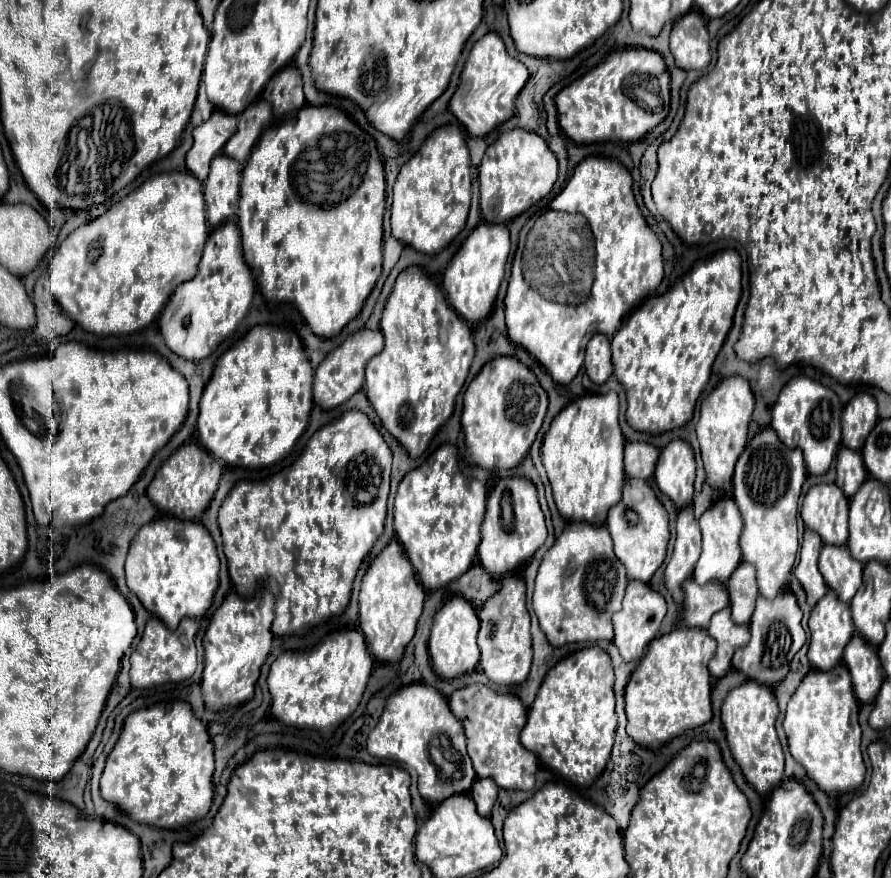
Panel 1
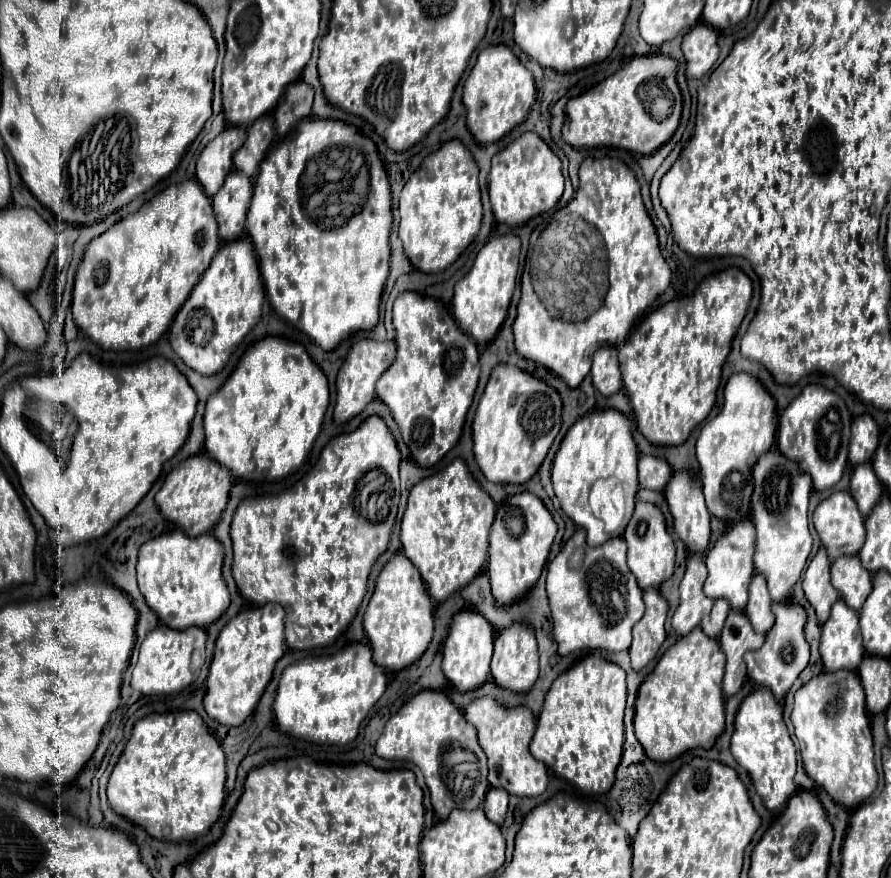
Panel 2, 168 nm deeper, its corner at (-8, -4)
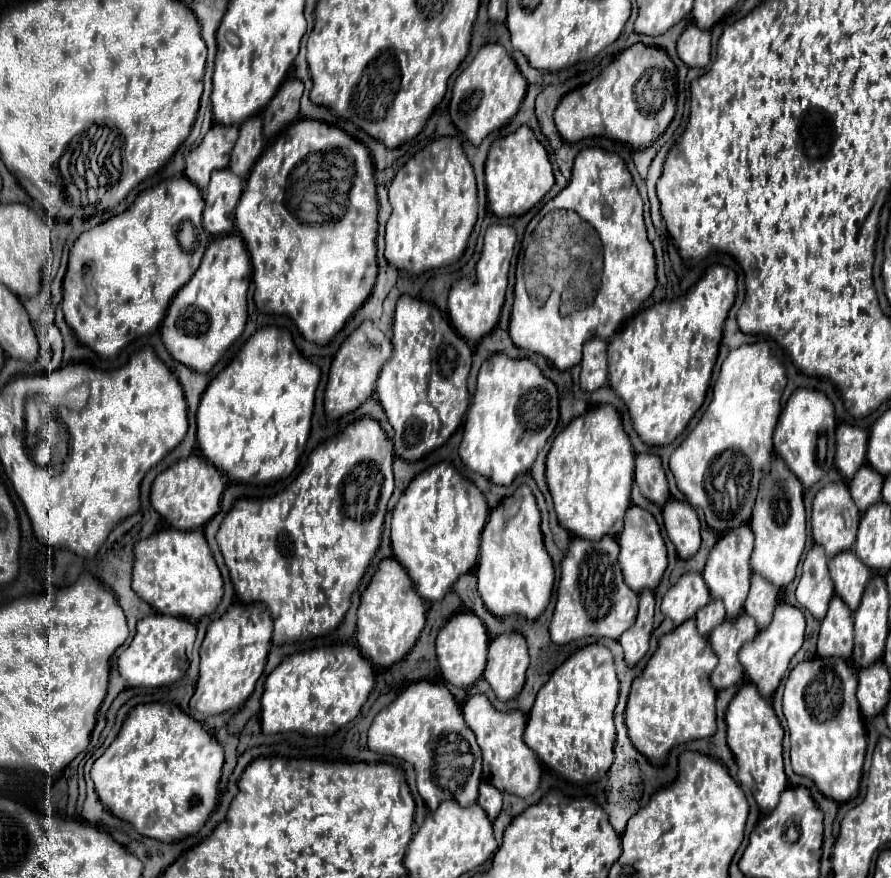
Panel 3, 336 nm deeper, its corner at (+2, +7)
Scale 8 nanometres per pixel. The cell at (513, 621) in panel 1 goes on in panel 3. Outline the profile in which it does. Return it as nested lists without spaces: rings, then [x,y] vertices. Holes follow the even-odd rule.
[[[501,634],[491,640],[487,668],[483,678],[491,684],[499,700],[513,700],[525,686],[525,670],[529,666],[527,642],[521,634]]]

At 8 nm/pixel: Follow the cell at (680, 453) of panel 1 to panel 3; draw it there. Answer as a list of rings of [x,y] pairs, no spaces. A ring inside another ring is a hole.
[[[669,500],[667,506],[663,506],[663,520],[667,536],[675,544],[679,558],[687,560],[695,556],[701,546],[701,522],[697,512],[687,502]]]

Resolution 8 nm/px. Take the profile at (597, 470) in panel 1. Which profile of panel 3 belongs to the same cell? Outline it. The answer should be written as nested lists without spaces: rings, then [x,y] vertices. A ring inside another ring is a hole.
[[[597,406],[587,414],[569,422],[569,426],[557,434],[547,456],[547,486],[557,512],[557,522],[573,536],[583,540],[601,540],[603,536],[619,536],[625,510],[631,506],[629,494],[633,486],[635,452],[629,436],[623,430],[621,418],[613,406]]]

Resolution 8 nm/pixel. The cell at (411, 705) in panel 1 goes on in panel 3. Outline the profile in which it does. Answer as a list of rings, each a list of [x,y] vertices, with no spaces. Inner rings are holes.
[[[423,680],[405,688],[387,708],[383,708],[375,716],[369,728],[367,746],[377,754],[395,756],[413,764],[415,776],[417,776],[415,778],[417,790],[431,812],[437,810],[437,806],[445,800],[455,800],[461,806],[471,806],[477,800],[477,794],[479,794],[477,788],[481,784],[481,750],[479,750],[479,744],[475,742],[475,734],[469,730],[469,726],[463,720],[459,702],[443,684],[433,684]]]

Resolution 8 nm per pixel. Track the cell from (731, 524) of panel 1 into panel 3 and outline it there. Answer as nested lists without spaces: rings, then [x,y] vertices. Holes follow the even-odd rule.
[[[739,526],[735,530],[725,532],[717,544],[713,546],[705,570],[703,570],[703,578],[709,586],[711,598],[713,600],[721,600],[725,604],[727,610],[727,618],[729,620],[737,620],[737,616],[743,612],[743,602],[747,598],[749,592],[749,578],[751,578],[751,568],[749,568],[749,556],[753,552],[753,532],[751,528]]]

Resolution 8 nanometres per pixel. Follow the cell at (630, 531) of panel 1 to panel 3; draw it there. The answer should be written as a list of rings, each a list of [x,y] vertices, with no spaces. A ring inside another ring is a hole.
[[[631,506],[625,514],[625,528],[617,538],[621,552],[619,552],[619,564],[623,570],[623,578],[625,584],[631,586],[633,592],[641,592],[641,590],[655,590],[661,582],[661,576],[667,568],[667,548],[665,542],[661,538],[661,530],[655,522],[655,518],[639,508],[639,506]]]

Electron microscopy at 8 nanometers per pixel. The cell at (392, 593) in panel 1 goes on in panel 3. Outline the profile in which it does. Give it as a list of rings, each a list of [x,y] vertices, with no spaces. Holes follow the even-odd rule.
[[[395,558],[381,560],[375,576],[371,578],[367,590],[361,596],[361,604],[357,610],[357,644],[361,654],[371,660],[377,668],[387,668],[413,648],[421,630],[425,626],[425,604],[421,596],[415,592],[411,578],[405,568]]]

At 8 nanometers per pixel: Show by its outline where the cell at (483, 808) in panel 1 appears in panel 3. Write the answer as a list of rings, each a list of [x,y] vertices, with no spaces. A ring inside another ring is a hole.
[[[483,782],[483,784],[479,786],[479,800],[477,800],[477,804],[487,812],[487,816],[489,816],[491,820],[495,820],[497,814],[501,812],[503,796],[501,796],[501,792],[499,792],[497,788],[493,788],[491,784]]]

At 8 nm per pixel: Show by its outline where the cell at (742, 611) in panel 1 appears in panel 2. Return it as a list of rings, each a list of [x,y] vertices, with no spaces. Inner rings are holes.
[[[759,573],[749,585],[749,601],[745,607],[745,615],[757,633],[767,633],[775,621],[775,617],[771,615],[771,597],[767,593],[767,581]]]

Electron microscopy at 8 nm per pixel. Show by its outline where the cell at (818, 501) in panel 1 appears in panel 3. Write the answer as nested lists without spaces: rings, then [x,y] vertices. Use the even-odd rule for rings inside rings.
[[[843,482],[827,484],[813,500],[813,516],[811,516],[813,538],[815,538],[815,544],[819,544],[827,550],[825,552],[827,558],[833,558],[839,552],[853,548],[853,542],[857,538],[859,520],[861,520],[861,514],[857,510],[857,506],[853,506],[849,488]]]

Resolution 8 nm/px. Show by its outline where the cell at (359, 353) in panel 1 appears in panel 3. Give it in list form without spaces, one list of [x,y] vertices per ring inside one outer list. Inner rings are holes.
[[[365,320],[351,336],[345,338],[345,342],[333,358],[325,390],[325,414],[329,420],[339,420],[341,416],[357,410],[365,400],[373,396],[377,376],[383,364],[391,358],[391,352],[391,340],[371,320]]]

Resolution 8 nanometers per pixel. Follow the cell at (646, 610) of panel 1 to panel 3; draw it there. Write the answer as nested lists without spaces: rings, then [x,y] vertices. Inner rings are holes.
[[[643,590],[639,594],[637,622],[629,630],[625,630],[619,638],[625,650],[625,664],[629,668],[635,668],[649,650],[649,640],[653,632],[653,612],[655,612],[655,596],[651,590]]]

